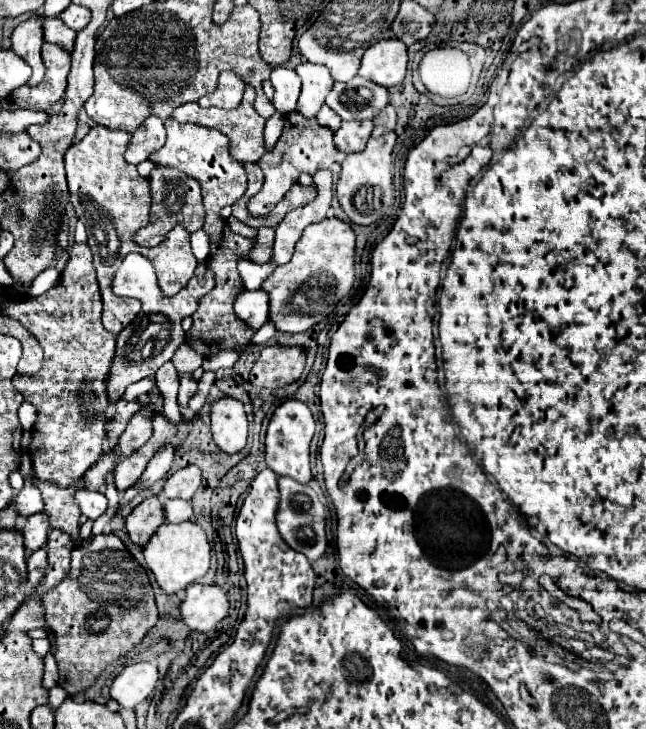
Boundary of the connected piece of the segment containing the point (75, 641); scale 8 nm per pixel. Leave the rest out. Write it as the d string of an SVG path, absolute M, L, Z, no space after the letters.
M114 534L94 536L72 552L72 568L68 576L54 590L50 590L50 594L46 594L44 608L46 608L46 626L50 628L50 632L56 634L54 656L60 668L58 684L68 694L80 694L88 686L92 686L106 666L126 656L126 652L132 650L144 638L144 634L158 622L154 590L148 580L148 574L126 550L122 540Z

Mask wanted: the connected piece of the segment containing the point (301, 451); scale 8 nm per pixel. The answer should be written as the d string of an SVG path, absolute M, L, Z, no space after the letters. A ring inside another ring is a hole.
M286 400L280 404L268 424L266 432L266 464L278 476L290 476L302 484L310 482L310 456L308 446L314 436L314 418L310 408L300 400Z

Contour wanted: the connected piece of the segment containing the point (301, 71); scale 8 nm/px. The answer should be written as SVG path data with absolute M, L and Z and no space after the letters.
M302 62L294 70L302 78L302 92L300 92L296 110L306 116L316 116L316 112L324 104L324 98L330 94L334 80L332 80L328 68L320 66L320 64Z

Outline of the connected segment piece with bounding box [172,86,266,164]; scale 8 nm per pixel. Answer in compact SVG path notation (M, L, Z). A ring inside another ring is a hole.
M246 86L242 102L238 108L234 110L220 110L220 108L200 108L198 104L186 104L186 106L178 106L178 110L174 110L172 118L176 118L178 122L192 122L192 124L200 124L200 126L208 126L208 128L216 128L222 134L226 134L230 138L230 154L232 158L236 158L238 162L246 164L246 162L258 162L260 156L264 154L264 118L254 110L254 88Z

